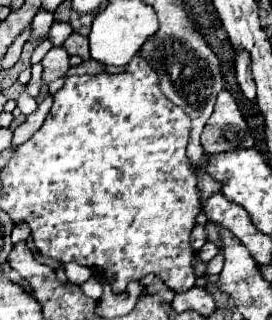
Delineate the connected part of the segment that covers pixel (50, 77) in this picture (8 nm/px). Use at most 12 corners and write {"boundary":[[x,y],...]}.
{"boundary":[[52,47],[40,61],[42,85],[50,85],[68,71],[64,47]]}

